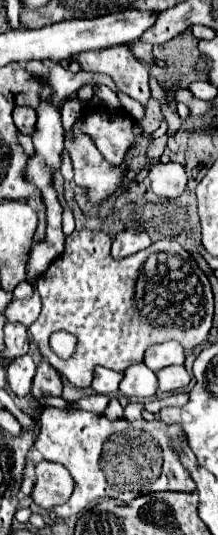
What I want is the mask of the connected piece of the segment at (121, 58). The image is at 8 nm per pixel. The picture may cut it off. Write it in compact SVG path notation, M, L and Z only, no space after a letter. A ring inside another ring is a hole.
M114 46L108 50L84 52L80 54L80 66L86 72L108 74L122 92L126 92L140 104L146 104L146 100L150 98L148 72L132 56L128 46Z

